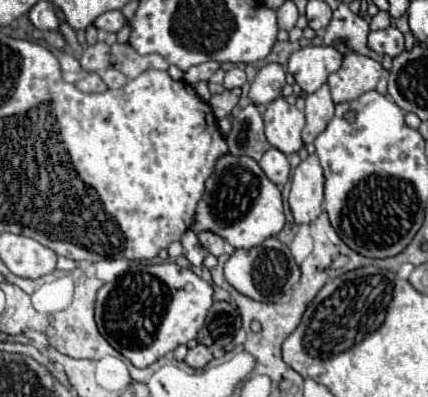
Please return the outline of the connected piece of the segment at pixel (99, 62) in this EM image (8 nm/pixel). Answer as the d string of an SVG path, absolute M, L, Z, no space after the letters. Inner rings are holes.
M97 41L95 45L87 47L81 57L81 67L85 71L97 71L97 73L105 71L109 67L109 45Z

